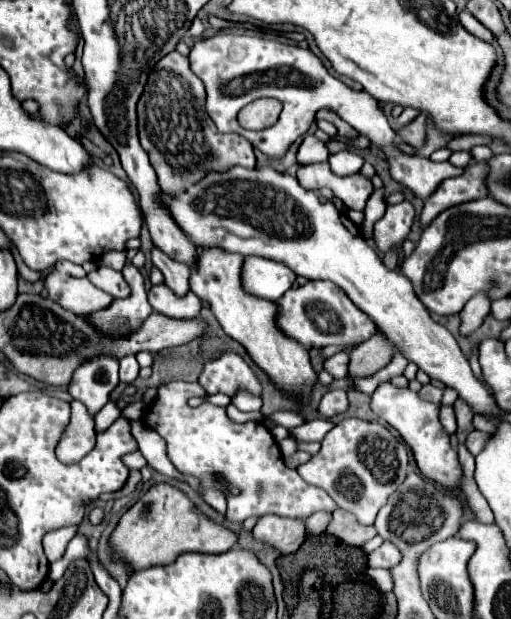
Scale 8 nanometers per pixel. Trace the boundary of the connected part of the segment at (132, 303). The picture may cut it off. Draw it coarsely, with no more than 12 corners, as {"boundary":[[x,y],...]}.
{"boundary":[[125,264],[131,296],[113,300],[91,322],[107,334],[129,334],[153,312],[141,272]]}

